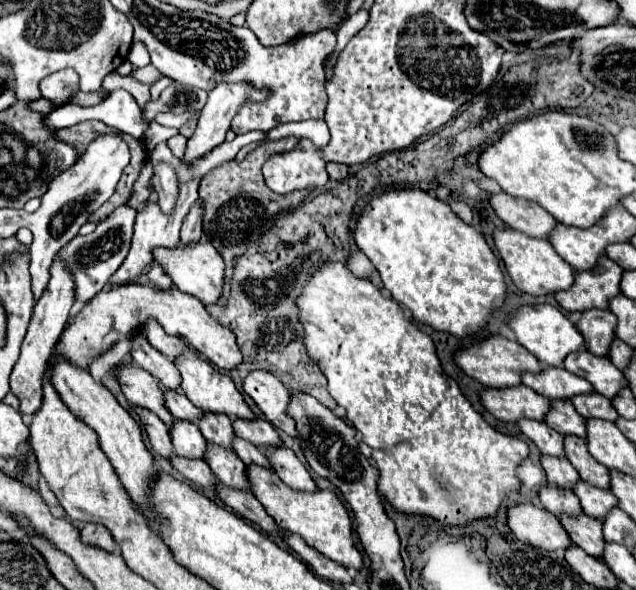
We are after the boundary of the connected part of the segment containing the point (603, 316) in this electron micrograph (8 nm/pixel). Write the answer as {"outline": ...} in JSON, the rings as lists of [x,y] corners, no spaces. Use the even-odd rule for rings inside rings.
{"outline":[[[597,308],[587,310],[575,322],[575,328],[583,336],[589,352],[597,356],[607,356],[607,346],[615,336],[615,314],[611,314],[609,310],[597,310]]]}

